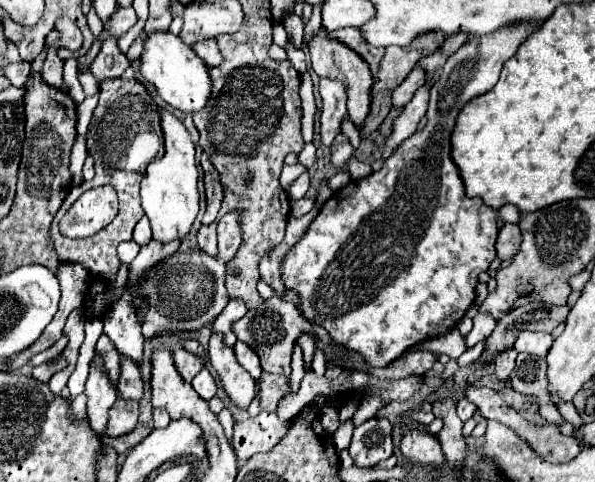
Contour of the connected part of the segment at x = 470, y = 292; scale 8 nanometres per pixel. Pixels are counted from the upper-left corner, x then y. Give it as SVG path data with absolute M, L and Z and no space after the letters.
M517 25L517 29L497 29L497 33L489 33L489 37L471 37L457 49L431 87L427 127L409 137L379 171L335 191L311 221L305 237L293 245L281 265L283 285L299 295L301 315L309 323L323 327L337 345L361 353L371 367L387 367L425 339L429 341L453 331L465 315L465 309L475 301L477 273L487 271L497 255L497 211L481 199L469 199L465 195L457 165L449 155L449 139L459 109L497 83L503 63L517 53L519 45L533 31L535 29L525 29L525 25Z

